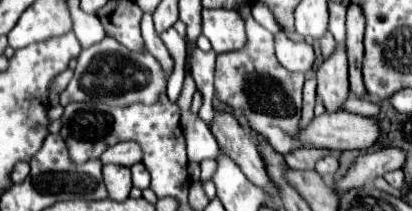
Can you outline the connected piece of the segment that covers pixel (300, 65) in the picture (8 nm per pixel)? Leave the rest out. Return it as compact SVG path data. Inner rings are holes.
M279 31L275 33L275 55L285 69L309 75L313 65L313 47L309 43L295 43L283 31Z

